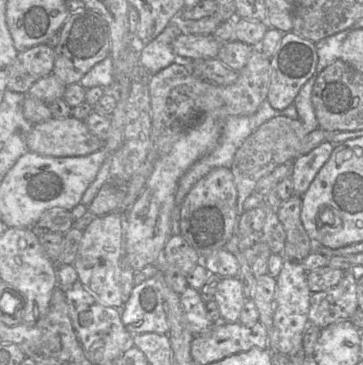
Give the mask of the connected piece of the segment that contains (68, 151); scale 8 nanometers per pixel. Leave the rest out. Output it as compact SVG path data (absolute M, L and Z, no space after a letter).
M73 116L49 118L32 126L26 140L28 150L43 156L69 157L84 156L98 151L103 146L101 141L87 127L84 121Z

